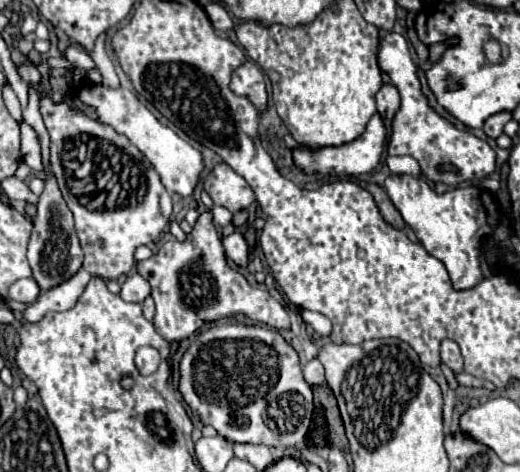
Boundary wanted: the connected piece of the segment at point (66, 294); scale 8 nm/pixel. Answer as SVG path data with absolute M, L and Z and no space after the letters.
M81 268L67 282L43 292L35 300L35 304L23 312L23 318L27 322L39 322L51 310L69 310L79 300L79 294L83 294L89 280L91 280L91 274L87 274L87 270Z

